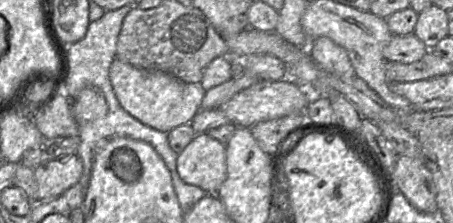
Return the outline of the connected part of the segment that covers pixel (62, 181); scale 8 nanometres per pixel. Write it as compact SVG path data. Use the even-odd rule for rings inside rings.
M74 154L48 161L33 170L37 183L37 201L51 201L80 181L83 163Z

